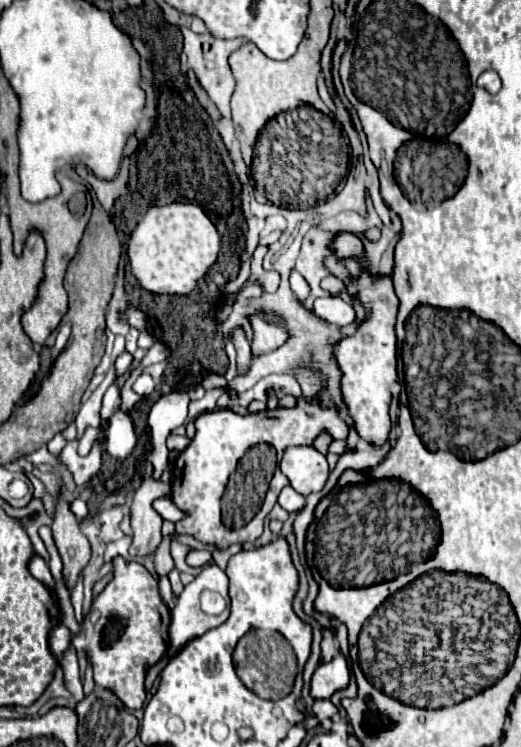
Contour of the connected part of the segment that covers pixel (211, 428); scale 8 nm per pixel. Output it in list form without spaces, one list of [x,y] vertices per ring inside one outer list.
[[[300,398],[296,400],[296,408],[278,408],[278,410],[264,410],[264,412],[258,412],[258,414],[246,414],[246,416],[240,416],[240,414],[234,414],[232,410],[212,410],[212,412],[204,412],[196,418],[196,436],[192,438],[192,442],[186,446],[184,452],[180,452],[180,456],[176,458],[174,462],[174,474],[172,474],[172,502],[186,514],[184,520],[176,522],[176,534],[188,534],[188,536],[194,536],[196,540],[204,542],[204,544],[212,544],[214,548],[218,550],[226,550],[230,544],[244,544],[244,542],[254,542],[260,534],[262,534],[262,524],[264,524],[264,518],[266,514],[272,510],[272,506],[276,504],[276,498],[280,494],[280,490],[284,486],[288,486],[288,478],[282,474],[279,467],[275,469],[274,478],[272,478],[272,484],[270,484],[270,490],[264,498],[264,504],[262,504],[262,510],[258,512],[258,516],[254,516],[244,528],[240,530],[226,530],[222,526],[222,520],[220,520],[220,496],[224,492],[224,486],[226,486],[226,480],[228,480],[228,474],[232,472],[232,466],[238,464],[238,460],[244,456],[244,452],[254,446],[254,444],[270,444],[274,446],[277,458],[282,458],[282,452],[284,448],[288,446],[302,446],[302,444],[312,444],[314,438],[322,432],[322,430],[328,430],[332,434],[332,438],[346,438],[348,436],[348,424],[344,424],[340,418],[338,418],[338,412],[330,406],[324,406],[320,408],[318,404],[306,400],[306,398]]]

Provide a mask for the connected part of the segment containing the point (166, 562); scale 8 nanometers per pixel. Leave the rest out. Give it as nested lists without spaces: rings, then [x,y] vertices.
[[[172,534],[164,537],[156,556],[154,556],[154,570],[158,576],[168,576],[170,570],[174,570],[175,564],[170,554],[170,544],[176,535]]]

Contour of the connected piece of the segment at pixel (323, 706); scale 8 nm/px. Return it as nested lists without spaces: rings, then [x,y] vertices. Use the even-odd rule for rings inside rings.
[[[316,700],[312,710],[318,716],[318,720],[326,720],[326,718],[332,718],[334,714],[338,714],[338,708],[330,700]]]

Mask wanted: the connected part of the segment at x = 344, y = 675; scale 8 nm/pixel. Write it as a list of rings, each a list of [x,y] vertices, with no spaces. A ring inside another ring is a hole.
[[[338,654],[332,662],[322,662],[314,676],[312,676],[312,686],[310,686],[310,694],[312,698],[330,698],[334,692],[344,690],[350,682],[350,672],[348,672],[348,664],[346,657]]]

